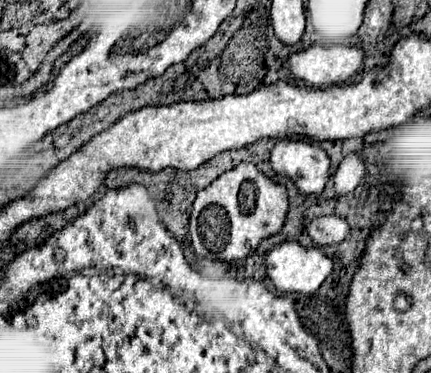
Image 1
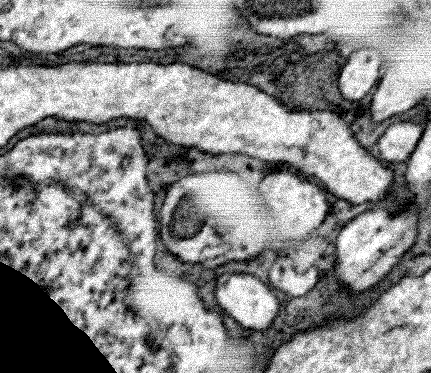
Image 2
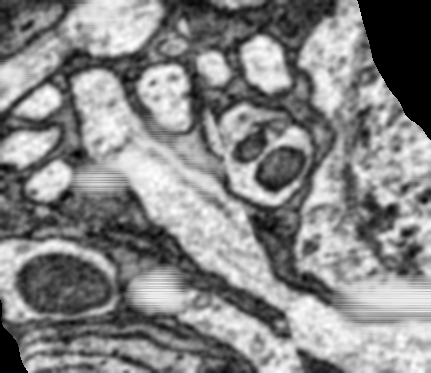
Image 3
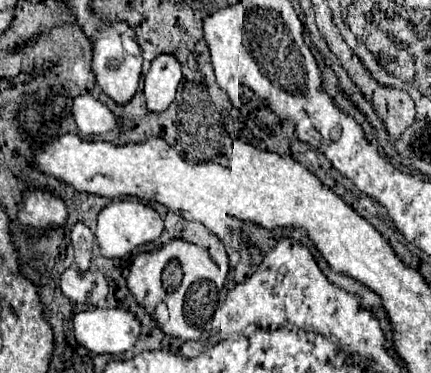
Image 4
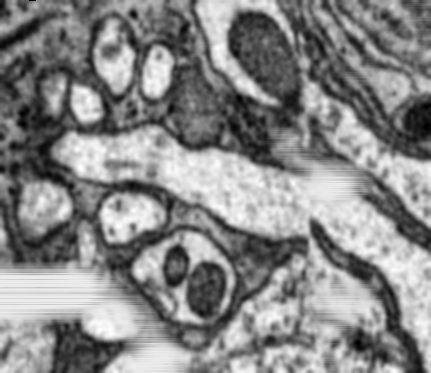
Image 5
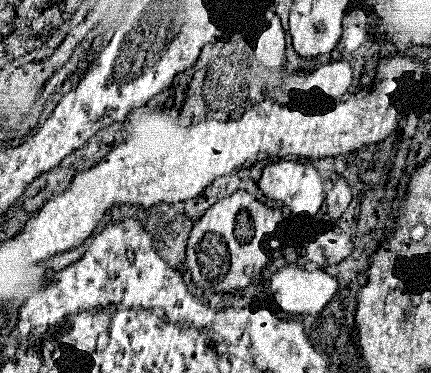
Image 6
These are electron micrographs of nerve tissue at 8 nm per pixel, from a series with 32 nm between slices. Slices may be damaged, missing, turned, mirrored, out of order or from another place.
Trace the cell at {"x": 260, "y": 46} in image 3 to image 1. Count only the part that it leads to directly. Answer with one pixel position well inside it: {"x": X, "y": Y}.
{"x": 292, "y": 269}

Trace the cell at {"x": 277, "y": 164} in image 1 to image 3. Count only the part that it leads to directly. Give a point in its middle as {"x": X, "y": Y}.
{"x": 165, "y": 90}

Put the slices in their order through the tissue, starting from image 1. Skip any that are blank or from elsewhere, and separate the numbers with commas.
1, 6, 4, 5, 2, 3

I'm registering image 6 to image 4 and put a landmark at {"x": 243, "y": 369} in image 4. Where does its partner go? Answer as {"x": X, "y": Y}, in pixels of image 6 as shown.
{"x": 163, "y": 352}

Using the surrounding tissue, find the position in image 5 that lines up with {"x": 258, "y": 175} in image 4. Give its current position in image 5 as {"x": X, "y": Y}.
{"x": 262, "y": 188}

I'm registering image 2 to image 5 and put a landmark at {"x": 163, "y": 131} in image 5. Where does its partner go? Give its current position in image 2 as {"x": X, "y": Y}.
{"x": 319, "y": 115}

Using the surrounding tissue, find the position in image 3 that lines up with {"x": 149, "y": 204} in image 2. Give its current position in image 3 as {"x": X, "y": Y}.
{"x": 309, "y": 199}

